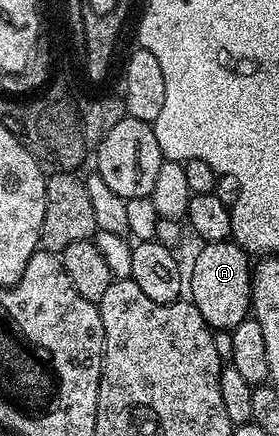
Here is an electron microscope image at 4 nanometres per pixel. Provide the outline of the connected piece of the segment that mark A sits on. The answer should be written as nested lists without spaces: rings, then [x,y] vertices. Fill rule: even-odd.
[[[234,240],[208,242],[198,247],[199,255],[189,270],[189,298],[197,312],[207,321],[212,331],[230,332],[251,314],[251,272],[252,259],[248,251]],[[191,290],[191,294],[190,294]]]

